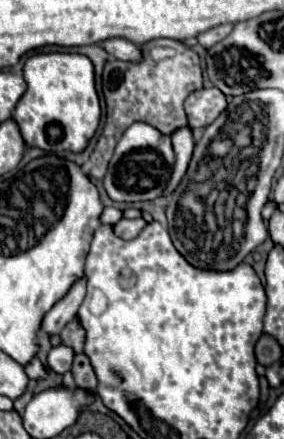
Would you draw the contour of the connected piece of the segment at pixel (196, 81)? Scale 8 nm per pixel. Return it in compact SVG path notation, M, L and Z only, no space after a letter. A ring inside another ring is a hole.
M158 39L158 41L142 45L140 51L142 51L142 61L134 63L134 61L112 59L112 61L106 61L106 65L104 65L102 93L106 99L106 127L96 143L94 153L90 155L90 161L92 161L90 177L94 177L94 179L102 179L106 175L106 167L108 167L108 161L114 153L114 147L116 147L118 139L122 137L122 133L132 123L146 121L148 125L156 127L164 135L170 135L176 129L186 127L188 121L186 121L186 113L184 113L184 101L192 91L202 89L200 59L182 41ZM154 45L172 47L172 49L176 49L176 55L170 59L152 61L148 57L148 49L152 49Z

